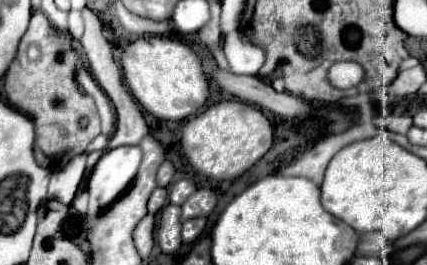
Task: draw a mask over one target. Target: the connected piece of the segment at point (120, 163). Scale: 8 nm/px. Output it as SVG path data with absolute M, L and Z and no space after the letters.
M117 147L107 149L103 157L93 167L87 193L89 193L89 211L87 215L103 213L115 199L129 189L141 163L139 147Z

